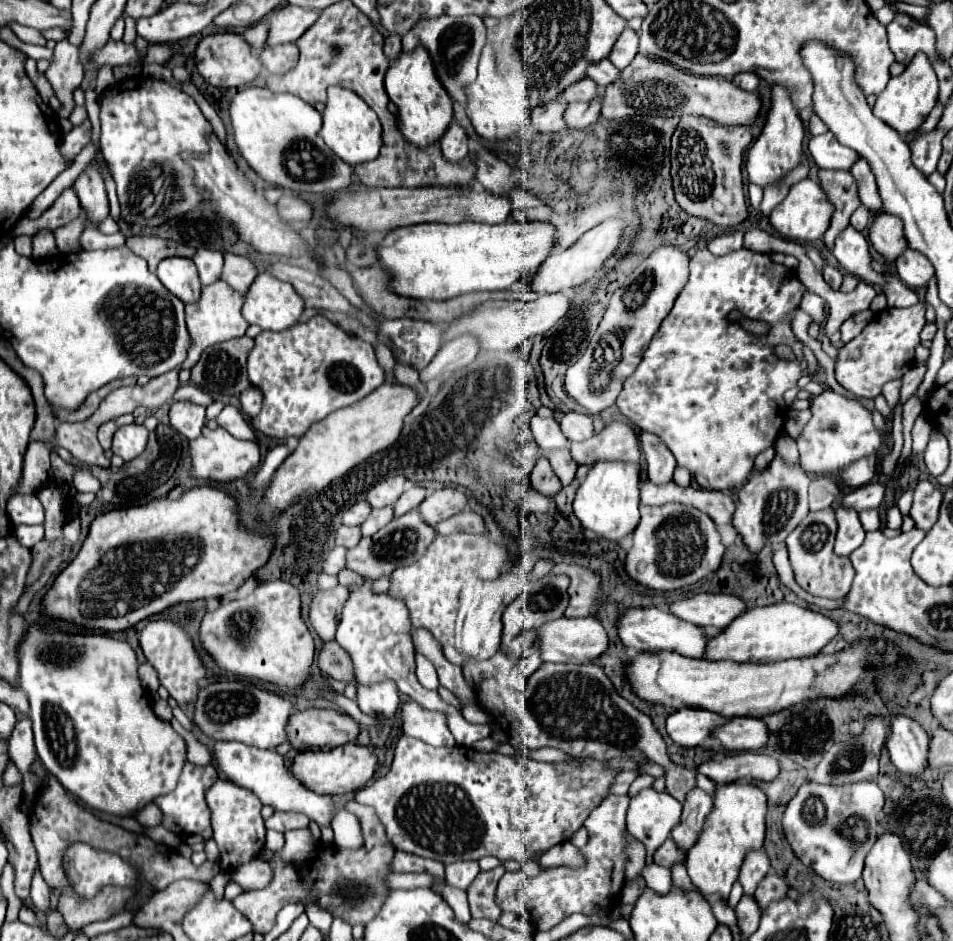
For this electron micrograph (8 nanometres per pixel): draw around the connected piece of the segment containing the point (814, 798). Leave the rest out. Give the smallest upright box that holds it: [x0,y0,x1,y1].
[784,782,884,882]

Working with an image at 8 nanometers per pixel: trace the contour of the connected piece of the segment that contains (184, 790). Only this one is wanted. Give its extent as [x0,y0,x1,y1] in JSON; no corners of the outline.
[154,762,218,840]

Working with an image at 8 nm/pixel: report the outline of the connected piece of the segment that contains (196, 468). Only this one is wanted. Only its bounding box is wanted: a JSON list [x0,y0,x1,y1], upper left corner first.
[190,428,260,480]

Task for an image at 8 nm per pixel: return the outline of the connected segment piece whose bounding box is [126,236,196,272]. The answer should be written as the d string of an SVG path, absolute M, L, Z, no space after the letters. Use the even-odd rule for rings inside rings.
M130 236L126 238L126 244L134 254L142 256L148 262L150 272L156 272L156 266L164 258L170 258L170 256L192 258L196 254L196 250L190 246L182 246L172 240L162 240L156 236Z

